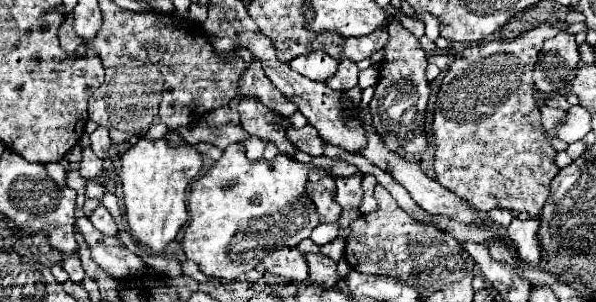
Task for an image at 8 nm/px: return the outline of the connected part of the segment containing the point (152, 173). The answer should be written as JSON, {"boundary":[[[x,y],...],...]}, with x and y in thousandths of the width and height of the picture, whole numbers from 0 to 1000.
{"boundary":[[[235,460],[205,513],[201,599],[208,626],[211,732],[225,798],[245,825],[272,831],[315,732],[312,626],[339,560],[339,513],[322,480],[282,480],[279,460]]]}

